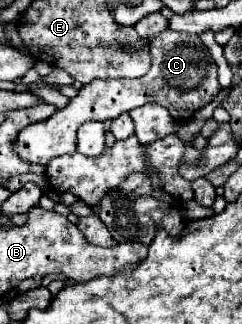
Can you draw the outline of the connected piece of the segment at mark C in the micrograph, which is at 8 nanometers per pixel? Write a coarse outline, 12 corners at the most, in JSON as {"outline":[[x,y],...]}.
{"outline":[[195,35],[151,39],[139,79],[93,79],[17,137],[23,161],[75,153],[85,121],[159,103],[187,121],[219,91]]}

